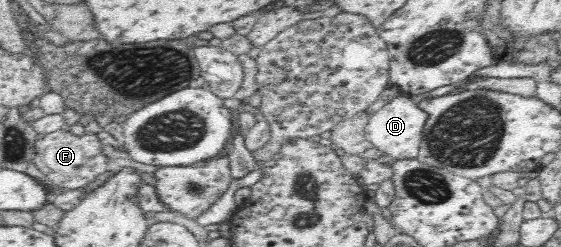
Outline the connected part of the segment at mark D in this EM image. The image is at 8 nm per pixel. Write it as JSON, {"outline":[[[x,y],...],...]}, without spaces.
{"outline":[[[402,94],[393,99],[379,111],[371,114],[364,128],[366,139],[371,142],[375,148],[381,150],[383,155],[389,155],[397,161],[417,159],[423,138],[425,122],[427,120],[425,111],[417,106],[418,103],[409,99],[407,94]]]}

